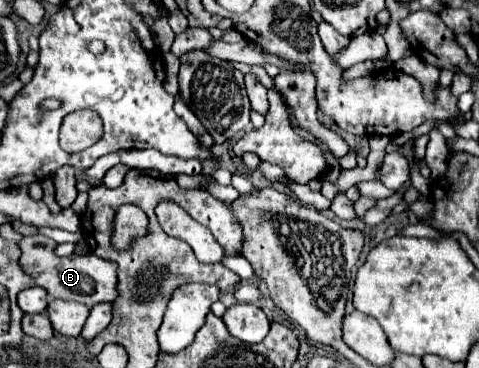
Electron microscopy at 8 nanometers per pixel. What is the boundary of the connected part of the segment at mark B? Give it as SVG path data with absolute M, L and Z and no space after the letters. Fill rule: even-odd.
M43 235L23 237L19 243L21 247L21 269L33 279L37 287L43 287L51 299L65 299L65 301L77 301L87 307L93 307L97 303L109 301L113 303L119 295L117 291L117 267L111 261L99 259L93 253L87 255L69 255L69 257L57 257L53 255L53 239L47 239Z

